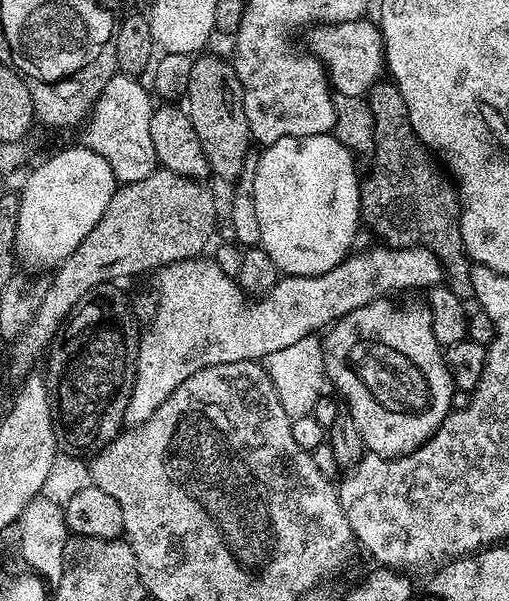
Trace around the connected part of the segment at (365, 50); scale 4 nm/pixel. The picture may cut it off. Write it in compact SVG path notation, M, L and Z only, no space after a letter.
M355 18L353 22L317 24L307 31L307 53L324 65L328 81L339 96L364 98L385 73L384 37L380 35L379 25L368 21Z

